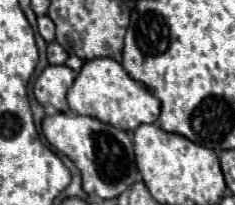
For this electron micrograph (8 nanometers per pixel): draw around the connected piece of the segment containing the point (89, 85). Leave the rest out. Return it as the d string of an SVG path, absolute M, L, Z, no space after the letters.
M96 57L86 61L68 89L68 105L76 115L90 115L110 123L122 131L134 131L142 123L154 123L160 115L160 101L142 83L134 81L118 61L110 57Z

